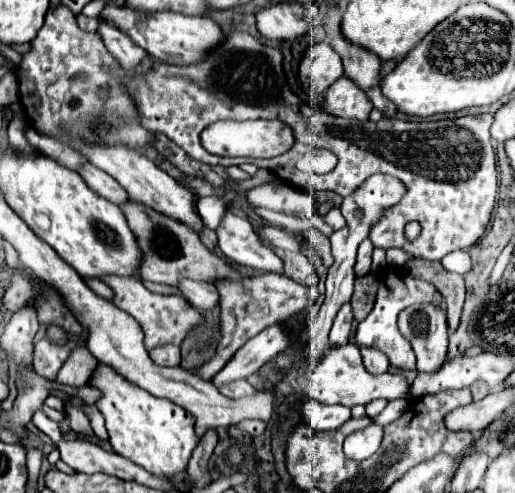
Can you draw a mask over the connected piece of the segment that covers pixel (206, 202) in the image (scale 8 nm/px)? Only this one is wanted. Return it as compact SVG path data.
M207 196L207 198L199 198L197 202L197 210L203 218L203 222L207 224L209 230L215 230L221 222L223 212L227 210L227 200L225 196Z

